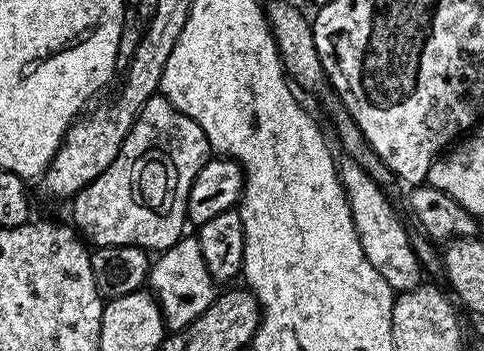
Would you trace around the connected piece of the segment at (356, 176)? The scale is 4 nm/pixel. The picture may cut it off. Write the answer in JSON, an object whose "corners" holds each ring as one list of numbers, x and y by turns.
{"corners":[[348,157,338,160,339,180,343,183,343,190,347,193,347,200,351,209,351,216,361,241,361,249,365,249,365,257,385,281,389,281,391,290,398,293,412,291,424,282,425,272,419,264,417,253,411,244,411,235,405,224,399,220,393,204,387,200,384,188,357,161]]}

